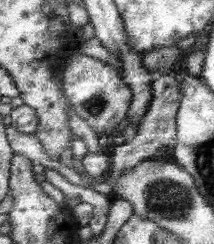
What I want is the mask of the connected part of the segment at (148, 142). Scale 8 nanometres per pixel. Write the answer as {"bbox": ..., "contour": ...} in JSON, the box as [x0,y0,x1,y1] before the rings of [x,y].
{"bbox":[109,73,182,178],"contour":[[[153,73],[153,101],[148,114],[145,114],[136,127],[136,135],[131,140],[117,143],[109,149],[112,170],[115,178],[119,178],[121,174],[129,172],[131,168],[137,168],[141,162],[150,160],[157,152],[161,151],[161,147],[167,145],[174,147],[177,144],[178,136],[178,113],[181,108],[182,99],[182,84],[175,77],[162,76],[161,74]]]}

